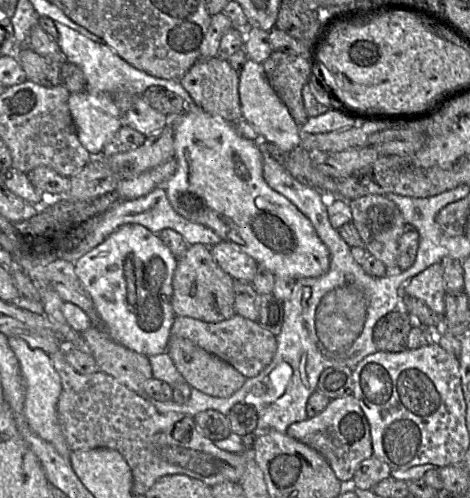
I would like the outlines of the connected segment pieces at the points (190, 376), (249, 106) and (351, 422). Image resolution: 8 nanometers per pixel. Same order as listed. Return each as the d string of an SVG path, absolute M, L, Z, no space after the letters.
M170 337L167 354L184 380L194 389L209 396L225 398L236 392L245 382L244 377L229 363L208 353L192 341L182 337Z
M247 59L239 72L238 94L242 119L253 128L262 141L273 143L288 154L300 146L300 127L270 86L261 63Z
M353 395L330 400L318 415L290 424L285 434L320 453L341 482L352 479L359 464L373 455L370 426Z

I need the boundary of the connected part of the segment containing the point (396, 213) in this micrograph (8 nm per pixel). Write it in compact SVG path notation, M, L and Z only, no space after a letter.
M370 194L350 200L352 219L364 248L375 258L382 261L388 269L395 269L398 263L398 240L405 224L404 217L397 205L385 195Z

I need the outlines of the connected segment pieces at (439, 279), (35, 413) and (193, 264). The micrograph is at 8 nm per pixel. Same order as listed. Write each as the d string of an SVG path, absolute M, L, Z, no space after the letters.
M434 263L422 272L404 281L404 295L422 301L438 315L445 314L443 270L440 263Z
M9 337L9 346L16 355L25 382L24 413L29 428L40 438L51 443L57 451L69 457L71 450L62 434L58 416L57 402L62 390L61 379L50 359L50 355L39 348L32 348L20 338Z
M203 244L188 246L177 260L172 279L172 309L176 317L190 317L215 323L231 318L234 309L234 279L225 273L212 257L210 247Z

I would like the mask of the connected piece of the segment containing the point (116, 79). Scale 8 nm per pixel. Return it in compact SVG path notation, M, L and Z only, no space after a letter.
M55 22L55 25L58 31L57 42L64 55L65 60L71 63L74 63L76 66L78 66L81 69L85 77L85 81L87 83L87 91L90 91L93 93L107 93L113 98L114 102L116 103L117 107L119 108L121 112L121 115L123 118L123 124L124 124L124 114L130 108L133 102L133 98L135 96L142 96L143 92L147 88L152 87L152 86L163 87L167 89L168 91L180 96L185 101L185 110L188 110L188 107L197 107L194 104L188 92L180 84L179 80L167 80L167 79L162 79L162 78L151 76L141 70L136 69L135 67L127 63L106 44L94 42L88 37L84 36L83 34L59 22Z

